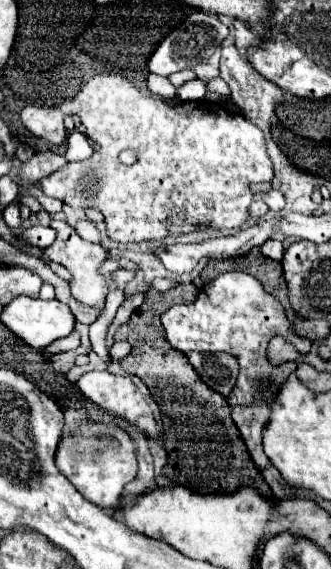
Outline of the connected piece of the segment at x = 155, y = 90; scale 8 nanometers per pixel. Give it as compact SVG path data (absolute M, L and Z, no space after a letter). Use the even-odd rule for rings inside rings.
M148 74L148 90L156 96L162 96L162 98L174 98L176 96L176 88L170 84L170 80L156 76L156 74Z

